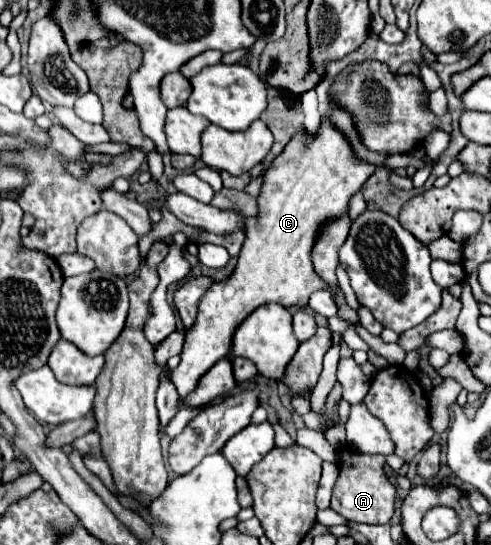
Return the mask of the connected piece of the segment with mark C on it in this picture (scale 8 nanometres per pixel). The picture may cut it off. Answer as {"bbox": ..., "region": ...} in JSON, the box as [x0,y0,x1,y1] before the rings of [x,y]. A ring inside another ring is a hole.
{"bbox":[167,121,377,399],"region":[[[329,121],[321,123],[309,147],[305,147],[305,137],[303,129],[297,131],[295,139],[267,169],[261,195],[257,197],[259,217],[247,221],[247,239],[233,275],[213,283],[199,301],[197,319],[181,351],[181,363],[167,373],[179,399],[193,393],[207,369],[229,355],[235,329],[257,307],[267,303],[305,307],[313,291],[327,287],[315,275],[311,263],[317,227],[327,219],[337,219],[339,213],[347,213],[351,195],[363,187],[377,167],[357,161],[347,139]]]}

